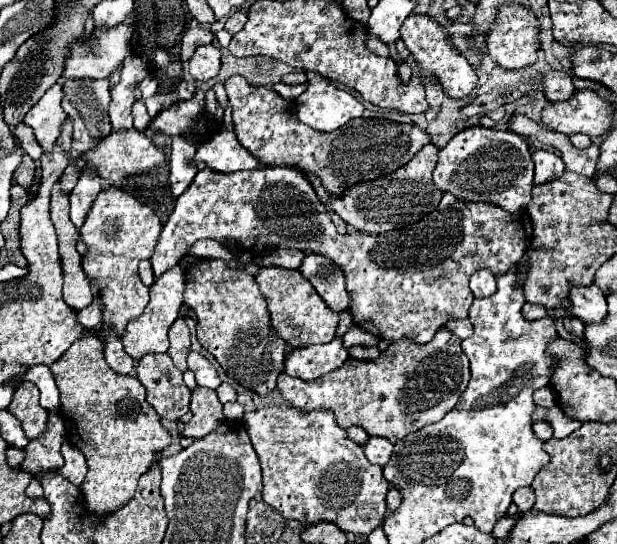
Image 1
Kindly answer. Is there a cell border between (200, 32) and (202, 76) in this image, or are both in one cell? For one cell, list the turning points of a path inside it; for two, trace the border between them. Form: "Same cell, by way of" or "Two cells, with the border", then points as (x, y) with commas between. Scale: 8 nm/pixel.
Two cells, with the border (189, 61), (189, 59), (191, 59), (191, 57), (193, 56), (193, 53), (197, 50), (197, 47), (201, 47), (201, 45), (212, 44)

